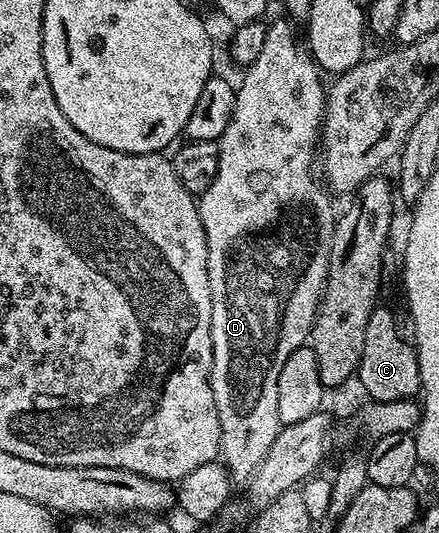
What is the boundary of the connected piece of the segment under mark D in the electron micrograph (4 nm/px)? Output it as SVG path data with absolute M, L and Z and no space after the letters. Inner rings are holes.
M290 18L270 20L265 33L265 45L261 49L257 61L242 72L243 84L238 84L235 93L235 108L231 114L229 125L220 139L219 164L217 177L209 185L209 189L198 196L199 216L207 238L207 272L209 273L209 289L213 301L213 317L211 318L211 344L213 345L213 365L211 366L211 388L217 405L217 417L221 425L221 441L219 450L222 462L236 484L246 484L255 474L257 465L269 453L269 445L277 437L280 429L277 413L277 377L281 377L281 365L289 361L289 353L308 342L311 327L315 324L315 315L319 312L319 298L323 296L323 286L327 280L329 269L329 253L337 222L337 210L331 204L332 196L322 182L315 180L317 175L317 148L321 143L323 130L323 108L327 105L325 83L319 80L320 72L315 66L311 52L302 42L295 40L296 24Z

